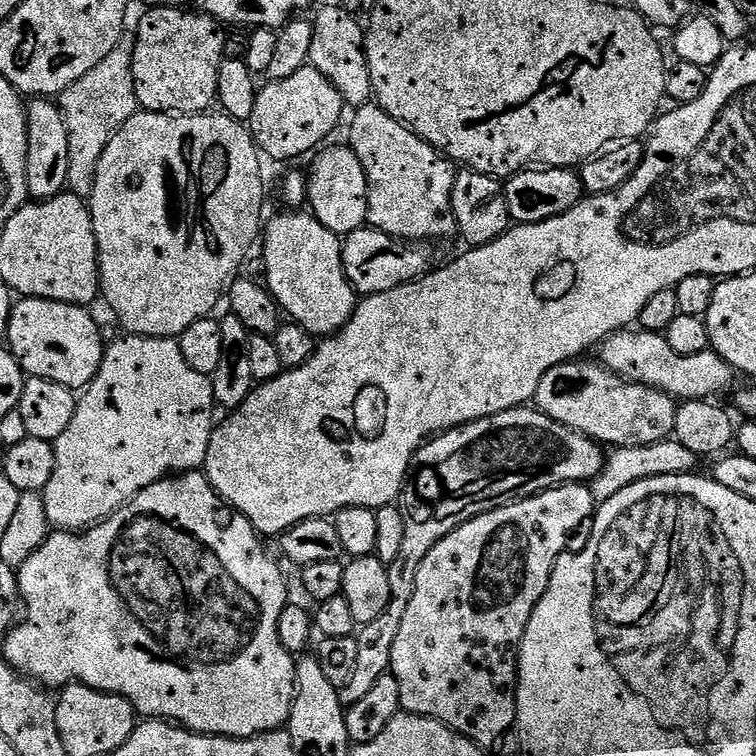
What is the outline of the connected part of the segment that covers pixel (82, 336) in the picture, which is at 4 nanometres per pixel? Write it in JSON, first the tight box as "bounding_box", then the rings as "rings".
{"bounding_box":[6,296,106,390],"rings":[[[37,296],[17,299],[12,305],[12,313],[8,319],[6,347],[14,354],[14,358],[28,376],[46,378],[73,390],[83,390],[98,374],[106,347],[106,339],[104,340],[103,334],[100,333],[95,318],[88,312],[91,311],[79,304],[43,300]]]}

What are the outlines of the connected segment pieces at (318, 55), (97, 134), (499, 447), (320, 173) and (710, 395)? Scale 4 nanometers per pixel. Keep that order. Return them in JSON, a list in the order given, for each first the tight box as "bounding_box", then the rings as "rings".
[{"bounding_box":[308,2,374,110],"rings":[[[336,2],[318,9],[316,16],[311,17],[312,41],[310,42],[310,54],[308,55],[308,64],[316,68],[318,74],[322,74],[322,78],[326,78],[326,82],[330,82],[330,86],[334,86],[334,90],[338,90],[338,94],[343,98],[345,105],[352,110],[369,103],[374,96],[372,83],[370,82],[370,66],[366,62],[366,50],[364,49],[366,28],[361,21],[359,24],[356,19],[357,17],[353,13],[347,12]]]},{"bounding_box":[58,46,138,198],"rings":[[[121,46],[106,54],[106,58],[102,58],[102,62],[90,70],[90,74],[60,93],[58,103],[70,138],[67,191],[87,198],[94,190],[94,174],[98,170],[98,158],[102,158],[102,150],[106,150],[112,135],[138,110],[131,47]]]},{"bounding_box":[339,406,605,706],"rings":[[[535,406],[511,408],[502,414],[470,422],[463,428],[451,428],[418,449],[408,468],[408,477],[404,479],[402,511],[406,522],[406,535],[402,537],[402,551],[398,553],[398,558],[394,558],[394,562],[388,565],[390,602],[387,603],[386,610],[382,610],[381,616],[374,618],[374,622],[363,625],[355,633],[358,663],[354,665],[354,674],[350,674],[343,688],[339,689],[340,701],[345,706],[358,702],[358,698],[363,698],[373,688],[378,678],[389,675],[394,638],[398,638],[398,629],[401,628],[402,618],[406,615],[406,606],[410,606],[410,598],[414,594],[416,571],[426,554],[430,554],[430,550],[442,537],[449,536],[455,528],[470,522],[476,516],[493,512],[516,500],[536,496],[548,488],[592,481],[603,470],[605,459],[605,449],[596,441],[574,431],[570,426],[562,426],[562,422],[554,422],[554,418],[550,418]]]},{"bounding_box":[307,147,368,237],"rings":[[[351,147],[328,148],[317,151],[311,157],[312,169],[307,169],[307,207],[326,230],[338,237],[346,237],[354,230],[368,224],[368,183],[362,170],[362,162],[353,154]]]},{"bounding_box":[599,332,734,402],"rings":[[[615,332],[604,341],[599,352],[604,367],[616,376],[627,380],[629,384],[645,384],[657,388],[680,402],[712,400],[719,392],[724,392],[731,386],[732,376],[734,377],[734,369],[717,352],[709,350],[702,354],[678,354],[670,350],[667,335],[658,332]]]}]

